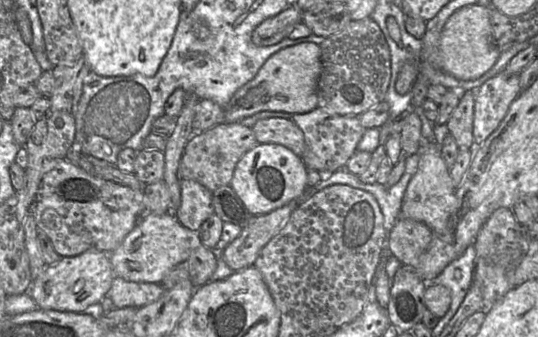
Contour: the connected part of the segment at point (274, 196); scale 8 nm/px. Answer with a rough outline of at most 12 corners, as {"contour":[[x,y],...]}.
{"contour":[[257,144],[230,185],[252,215],[297,199],[307,185],[302,157]]}

